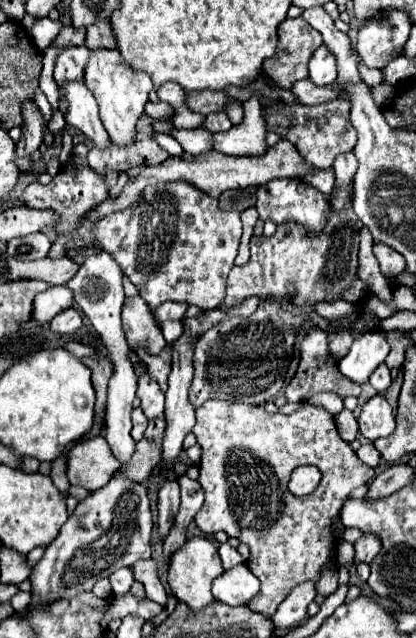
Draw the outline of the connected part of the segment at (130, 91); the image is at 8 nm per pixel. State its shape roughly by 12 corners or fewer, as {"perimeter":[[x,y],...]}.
{"perimeter":[[92,52],[86,86],[112,144],[136,140],[152,90],[120,52]]}

